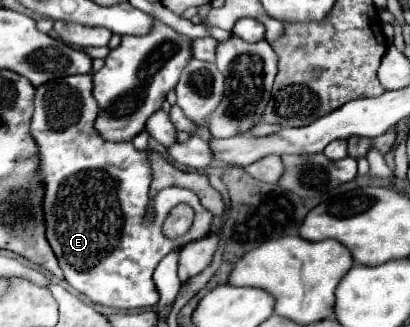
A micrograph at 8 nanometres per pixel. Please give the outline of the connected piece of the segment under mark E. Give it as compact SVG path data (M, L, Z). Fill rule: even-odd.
M89 74L89 78L65 76L65 78L59 78L59 80L51 80L51 82L47 82L47 84L41 84L41 86L37 88L37 92L35 92L35 114L33 114L33 122L31 122L31 134L33 134L33 138L35 138L37 146L39 146L39 154L41 154L41 170L39 170L39 172L41 172L43 180L45 180L45 184L47 184L47 192L45 192L47 240L49 240L49 244L51 244L51 248L53 248L57 260L59 260L59 266L61 266L61 270L63 270L63 274L65 274L65 280L67 280L77 292L81 292L83 296L87 296L91 302L101 304L101 306L109 306L109 308L117 308L117 310L153 308L153 306L159 302L159 290L157 290L157 286L153 284L153 270L157 268L157 264L161 262L161 258L163 258L165 254L169 254L171 250L181 248L181 246L185 246L185 244L189 244L189 242L195 242L195 240L207 236L207 234L209 234L209 224L211 224L213 214L201 206L199 198L197 198L191 190L175 188L175 186L173 186L173 188L161 190L161 194L157 196L157 200L155 200L155 212L157 212L155 222L143 222L143 214L145 214L145 208L147 208L147 202L149 202L147 192L149 192L149 184L151 184L151 168L149 168L149 164L147 164L147 154L145 154L145 152L137 152L137 150L133 148L131 142L109 142L109 140L105 140L103 136L99 136L99 132L95 132L97 114L99 114L99 104L97 104L97 100L95 100L95 96L93 96L93 80L91 80L91 74ZM179 202L187 202L187 204L195 210L195 222L193 222L191 230L189 230L185 236L179 236L179 238L171 240L171 238L167 238L167 236L163 234L163 220L167 218L169 210L171 210L175 204L179 204Z

